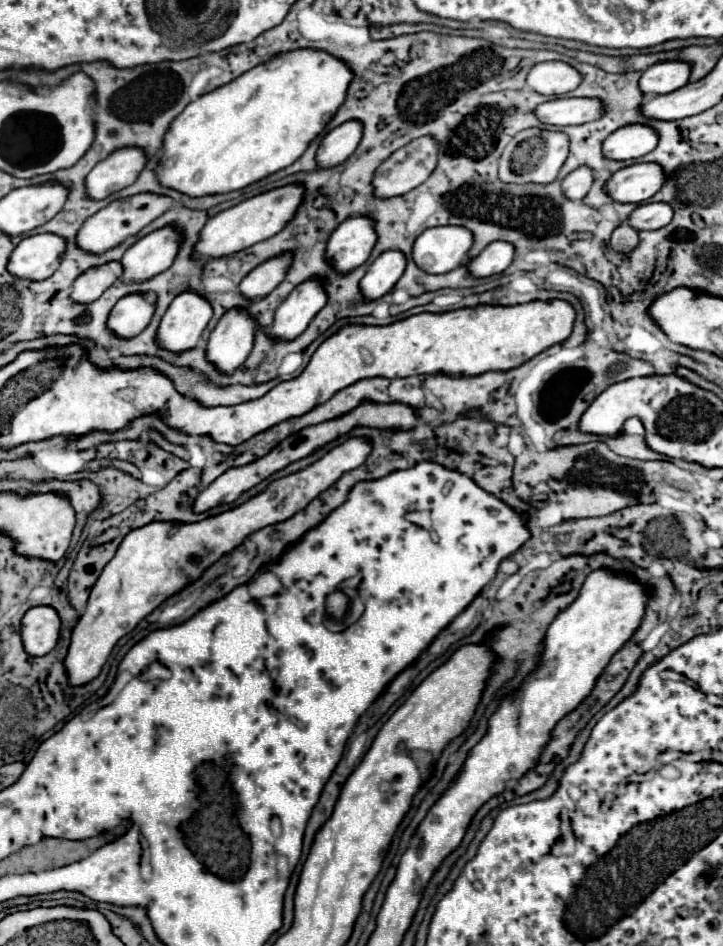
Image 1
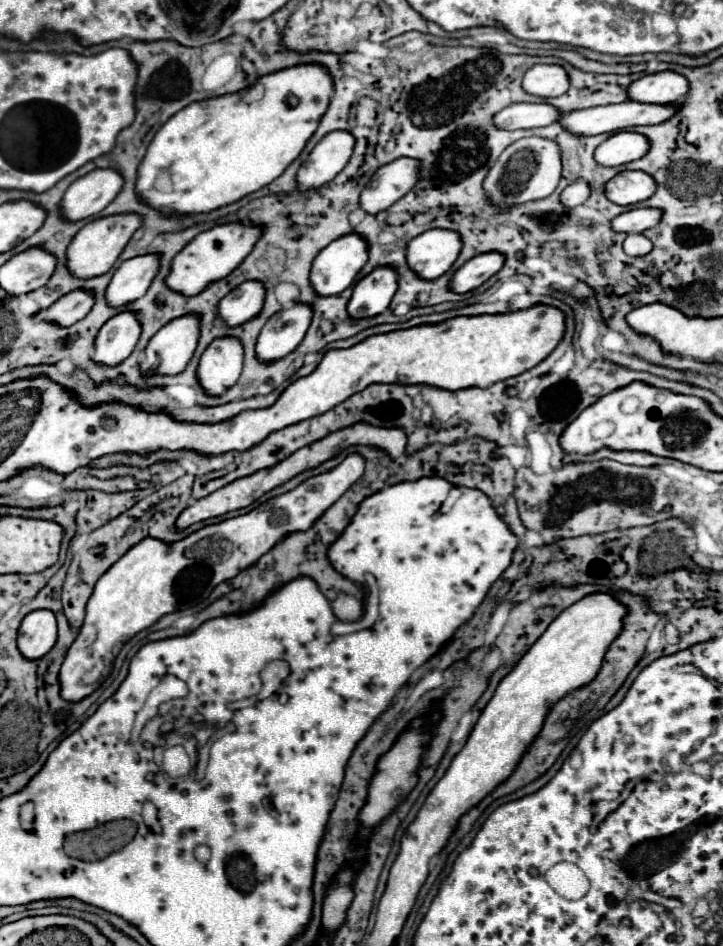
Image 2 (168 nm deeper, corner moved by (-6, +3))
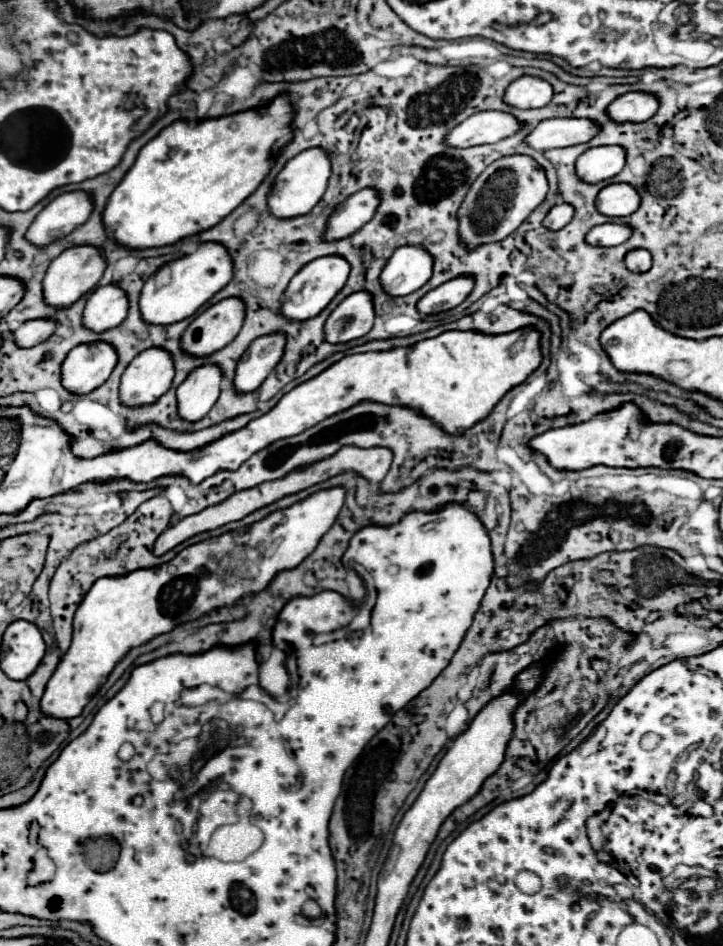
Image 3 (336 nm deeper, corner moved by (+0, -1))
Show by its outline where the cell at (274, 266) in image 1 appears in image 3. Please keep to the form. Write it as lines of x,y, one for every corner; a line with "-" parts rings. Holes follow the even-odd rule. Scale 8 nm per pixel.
236,297
208,307
182,333
182,351
192,357
208,357
226,347
238,335
244,313
244,303

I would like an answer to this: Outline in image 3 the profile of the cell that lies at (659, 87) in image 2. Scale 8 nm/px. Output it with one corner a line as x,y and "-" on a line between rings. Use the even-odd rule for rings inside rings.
626,93
614,99
606,113
616,123
642,123
658,111
658,99
648,93

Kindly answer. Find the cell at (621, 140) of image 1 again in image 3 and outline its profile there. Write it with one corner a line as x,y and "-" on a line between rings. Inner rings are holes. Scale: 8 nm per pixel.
618,145
592,147
576,159
576,175
584,183
600,183
618,175
624,167
626,153

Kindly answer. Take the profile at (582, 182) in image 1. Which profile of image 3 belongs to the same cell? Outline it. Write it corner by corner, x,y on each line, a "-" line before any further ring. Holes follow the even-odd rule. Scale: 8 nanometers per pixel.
562,203
562,205
556,205
550,209
550,213
542,221
542,225
548,231
560,231
562,227
566,227
572,221
572,217
574,217
574,207
568,203

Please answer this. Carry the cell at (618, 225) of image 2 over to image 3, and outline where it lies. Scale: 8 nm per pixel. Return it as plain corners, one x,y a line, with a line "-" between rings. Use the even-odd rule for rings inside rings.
604,223
596,225
588,231
586,243
594,247
616,247
624,243
630,237
630,227
628,225
618,225
618,223

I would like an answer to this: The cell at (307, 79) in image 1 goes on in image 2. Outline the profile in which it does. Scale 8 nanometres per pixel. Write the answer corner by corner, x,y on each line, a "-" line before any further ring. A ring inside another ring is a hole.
306,63
286,67
284,71
274,71
272,75
262,75
244,91
190,103
172,115
148,145
148,153
138,167
136,193
142,201
156,207
164,215
184,215
208,213
266,187
302,153
306,141
314,135
320,119
328,111
332,91
332,75
328,75
320,63

